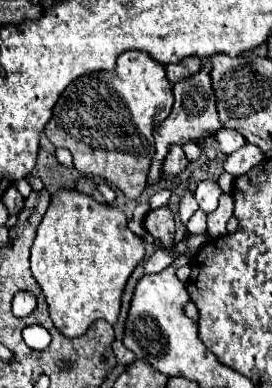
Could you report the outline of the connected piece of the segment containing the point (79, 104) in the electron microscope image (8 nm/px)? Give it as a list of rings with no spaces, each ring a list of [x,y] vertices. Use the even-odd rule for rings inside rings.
[[[126,51],[118,57],[116,69],[110,71],[96,71],[78,77],[76,81],[66,87],[60,95],[52,121],[46,125],[44,133],[56,147],[66,147],[74,157],[74,169],[82,175],[104,177],[112,187],[120,189],[128,199],[138,197],[146,185],[146,171],[150,169],[152,155],[154,155],[154,139],[152,131],[158,123],[162,123],[172,111],[172,83],[166,79],[164,67],[154,61],[144,51]]]

